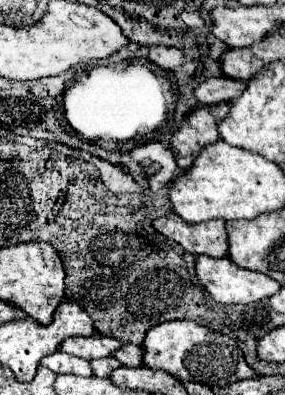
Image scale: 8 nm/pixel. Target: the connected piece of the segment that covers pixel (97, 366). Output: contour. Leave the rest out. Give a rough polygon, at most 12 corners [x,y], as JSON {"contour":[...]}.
{"contour":[[115,357],[91,361],[97,377],[109,377],[121,363]]}

